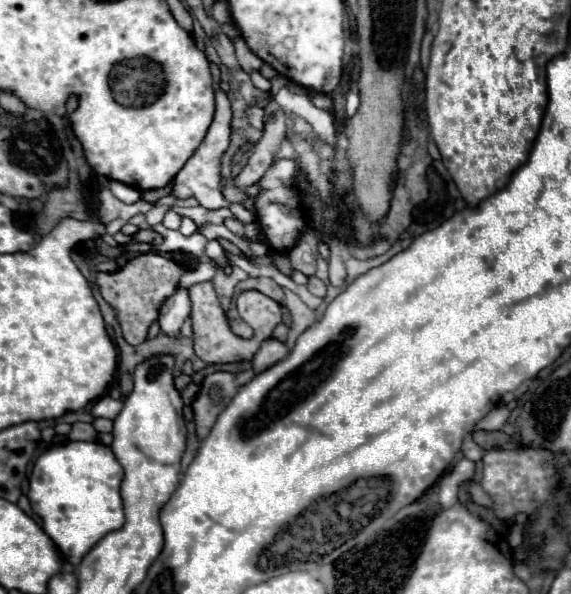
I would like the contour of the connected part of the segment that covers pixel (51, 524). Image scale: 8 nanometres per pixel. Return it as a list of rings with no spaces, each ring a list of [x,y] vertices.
[[[66,441],[66,443],[55,444],[44,451],[30,475],[30,491],[28,499],[32,505],[32,511],[42,519],[42,527],[46,535],[56,543],[60,549],[64,561],[70,565],[78,565],[78,561],[110,531],[122,527],[122,497],[118,493],[122,485],[122,467],[118,465],[112,449],[108,445],[102,445],[98,441]]]

